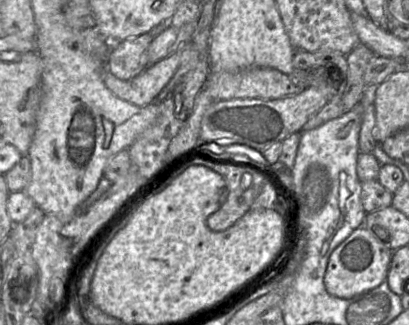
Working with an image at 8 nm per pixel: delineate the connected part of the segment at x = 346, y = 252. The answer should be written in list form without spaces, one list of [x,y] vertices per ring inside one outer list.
[[[364,225],[355,229],[329,257],[324,276],[326,291],[333,297],[351,299],[378,287],[386,281],[393,251]]]

